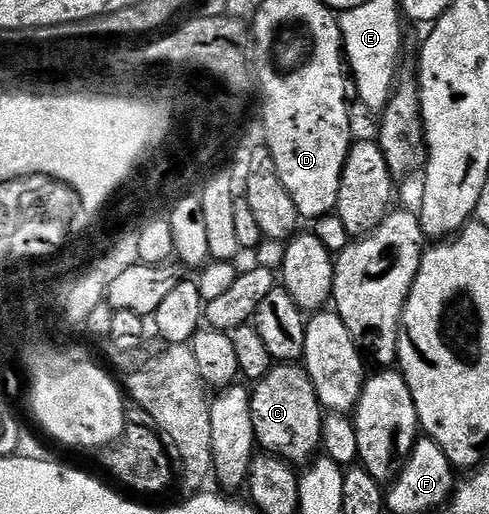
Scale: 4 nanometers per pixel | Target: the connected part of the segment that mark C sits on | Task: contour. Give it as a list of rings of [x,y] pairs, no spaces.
[[[299,364],[272,365],[268,374],[254,383],[250,393],[256,443],[266,453],[287,463],[310,463],[320,453],[323,445],[325,411],[319,404],[313,380],[309,380],[306,369]]]

